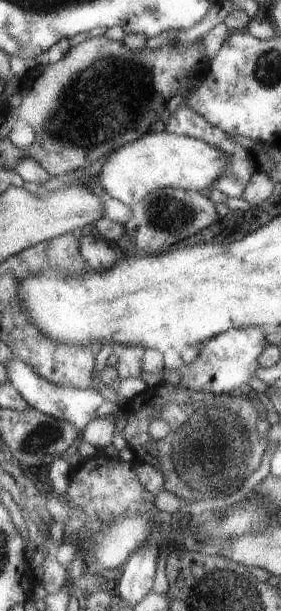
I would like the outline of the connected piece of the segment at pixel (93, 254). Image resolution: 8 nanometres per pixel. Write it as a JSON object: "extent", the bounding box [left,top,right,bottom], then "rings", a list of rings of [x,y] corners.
{"extent":[74,230,121,271],"rings":[[[76,230],[74,233],[79,239],[80,253],[85,261],[91,265],[92,269],[98,271],[107,270],[114,267],[114,264],[120,260],[121,252],[114,245],[108,244],[106,240],[95,236],[96,233],[94,231],[86,233],[84,230]]]}

